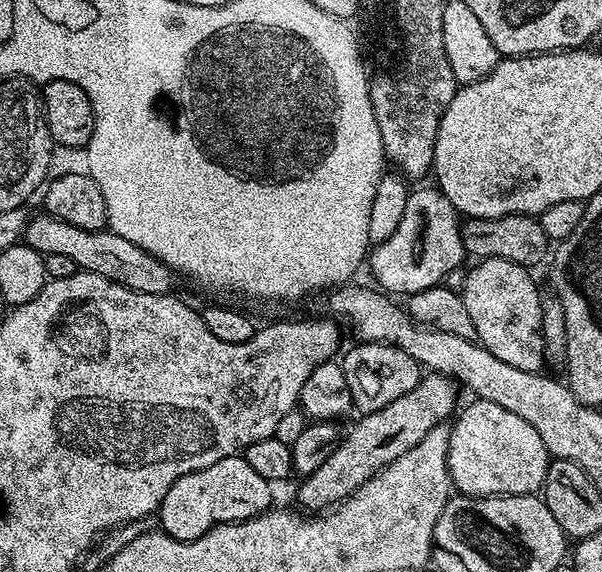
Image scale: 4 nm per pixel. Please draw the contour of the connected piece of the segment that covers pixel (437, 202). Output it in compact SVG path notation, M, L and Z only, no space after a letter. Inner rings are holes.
M437 186L411 190L408 205L404 205L404 218L400 225L396 225L396 233L369 252L368 267L370 263L373 282L394 297L409 297L439 286L446 274L463 266L462 225L460 212Z

